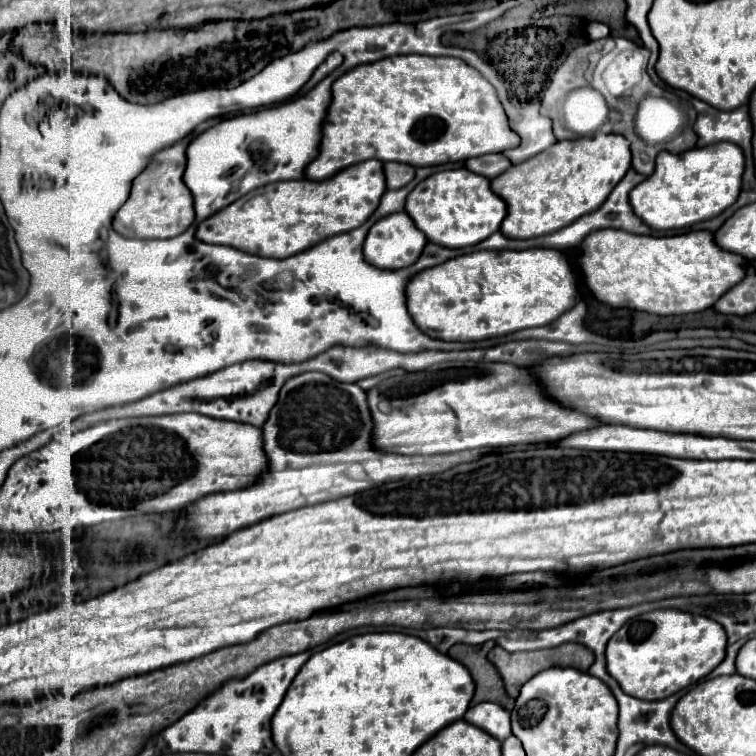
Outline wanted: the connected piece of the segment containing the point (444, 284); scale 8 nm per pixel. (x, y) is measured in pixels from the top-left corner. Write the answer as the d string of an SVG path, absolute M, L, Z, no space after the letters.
M526 249L526 251L474 251L450 259L438 267L414 275L408 285L408 311L414 323L430 337L444 341L480 341L502 337L526 327L542 327L570 311L578 299L578 273L562 251Z

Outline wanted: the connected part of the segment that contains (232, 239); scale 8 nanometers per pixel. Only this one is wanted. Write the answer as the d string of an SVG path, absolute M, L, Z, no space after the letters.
M368 159L324 181L300 179L264 185L202 221L196 229L196 239L212 245L228 245L258 257L286 259L328 237L360 227L376 211L386 191L382 167L382 161Z

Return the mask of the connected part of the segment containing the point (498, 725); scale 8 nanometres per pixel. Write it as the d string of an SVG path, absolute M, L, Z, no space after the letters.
M478 703L466 711L464 719L476 727L482 727L498 741L504 741L506 737L512 735L510 713L498 703Z

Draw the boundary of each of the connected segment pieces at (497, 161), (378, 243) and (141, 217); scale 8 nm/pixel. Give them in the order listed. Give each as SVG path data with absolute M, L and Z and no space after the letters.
M490 153L490 155L480 155L474 159L466 161L466 169L478 173L478 175L486 175L488 179L498 177L502 171L506 171L510 167L510 159L506 159L502 153Z
M406 211L392 213L370 227L368 237L364 241L364 259L366 259L366 263L370 263L378 269L396 271L396 269L414 265L418 261L418 257L422 255L422 249L426 243L428 243L426 235L422 235L422 231L418 231L418 227L414 227L414 221L410 219L410 215L406 215Z
M188 139L172 145L154 155L150 163L132 183L128 201L120 207L114 217L114 231L122 237L134 239L168 239L184 233L194 221L194 199L190 189L184 185L182 175L186 167L186 147Z

